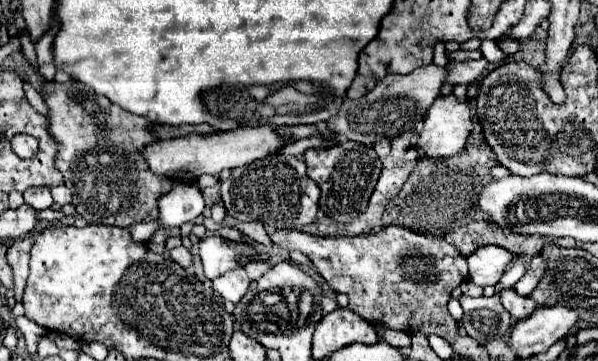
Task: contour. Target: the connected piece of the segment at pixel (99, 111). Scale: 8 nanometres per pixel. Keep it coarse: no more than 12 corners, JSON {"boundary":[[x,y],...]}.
{"boundary":[[46,82],[56,168],[88,224],[158,218],[154,122]]}

